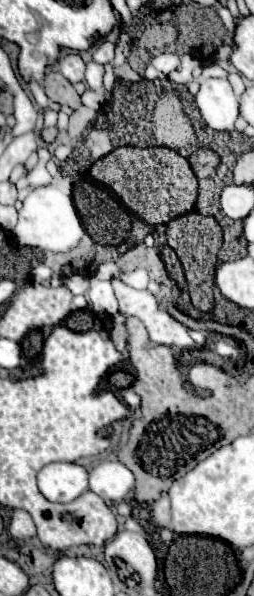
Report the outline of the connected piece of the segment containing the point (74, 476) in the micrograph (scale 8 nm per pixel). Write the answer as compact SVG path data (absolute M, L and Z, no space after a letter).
M52 462L38 474L40 492L52 502L72 502L88 490L88 470L76 462Z

